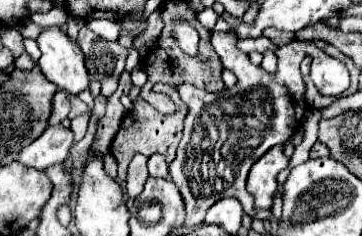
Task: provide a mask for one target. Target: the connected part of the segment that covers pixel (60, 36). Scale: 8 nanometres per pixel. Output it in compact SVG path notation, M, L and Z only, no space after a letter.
M43 27L41 35L37 37L37 45L41 49L41 59L37 63L49 81L71 95L77 95L89 87L83 51L77 43L71 43L61 27Z

